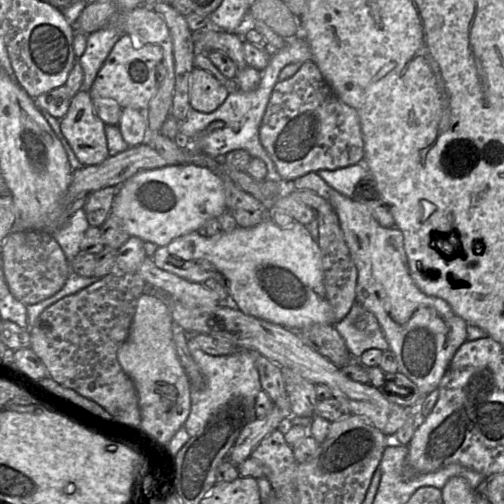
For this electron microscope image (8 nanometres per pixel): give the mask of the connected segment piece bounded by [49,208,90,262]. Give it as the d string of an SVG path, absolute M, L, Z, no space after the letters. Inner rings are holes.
M81 208L69 217L61 227L49 231L59 243L68 262L71 262L81 251L81 242L89 227L86 213Z

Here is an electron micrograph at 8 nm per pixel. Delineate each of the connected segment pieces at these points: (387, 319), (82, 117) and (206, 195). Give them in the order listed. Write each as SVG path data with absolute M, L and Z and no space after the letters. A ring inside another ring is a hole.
M310 172L295 179L292 182L292 188L313 191L326 199L333 207L358 272L356 302L375 315L389 344L389 350L397 358L398 371L415 383L421 393L417 402L409 407L409 417L405 424L393 435L394 444L408 445L422 420L422 405L426 396L438 388L455 353L467 341L468 323L455 314L446 301L424 294L415 285L410 275L404 250L404 236L398 228L382 227L364 204L340 194L330 187L316 172Z
M80 89L70 100L67 114L60 120L60 128L76 158L84 166L101 164L109 157L105 125L95 112L90 93Z
M180 164L143 170L128 178L117 187L111 211L123 221L130 236L163 247L178 237L198 231L208 220L218 218L226 209L224 184L217 173L207 167Z

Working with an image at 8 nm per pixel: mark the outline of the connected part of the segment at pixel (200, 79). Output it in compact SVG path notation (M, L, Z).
M194 68L190 76L189 102L192 109L210 113L224 103L229 92L209 72Z

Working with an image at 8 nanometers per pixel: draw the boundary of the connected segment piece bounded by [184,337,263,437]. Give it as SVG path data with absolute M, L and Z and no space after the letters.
M190 337L188 349L206 379L204 389L191 389L190 413L184 427L189 436L194 437L200 435L211 418L231 402L239 403L242 408L253 408L257 394L263 389L254 359L248 351L238 350L231 355L213 356L202 351Z

